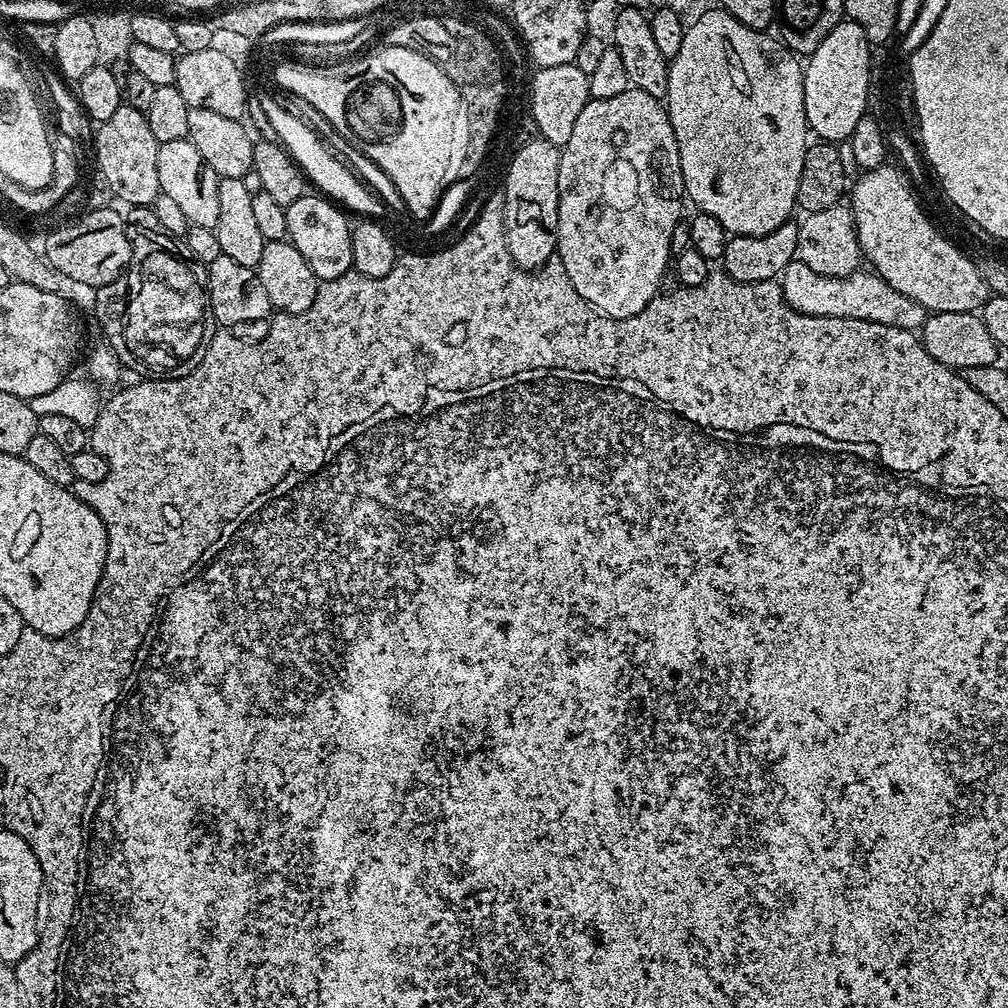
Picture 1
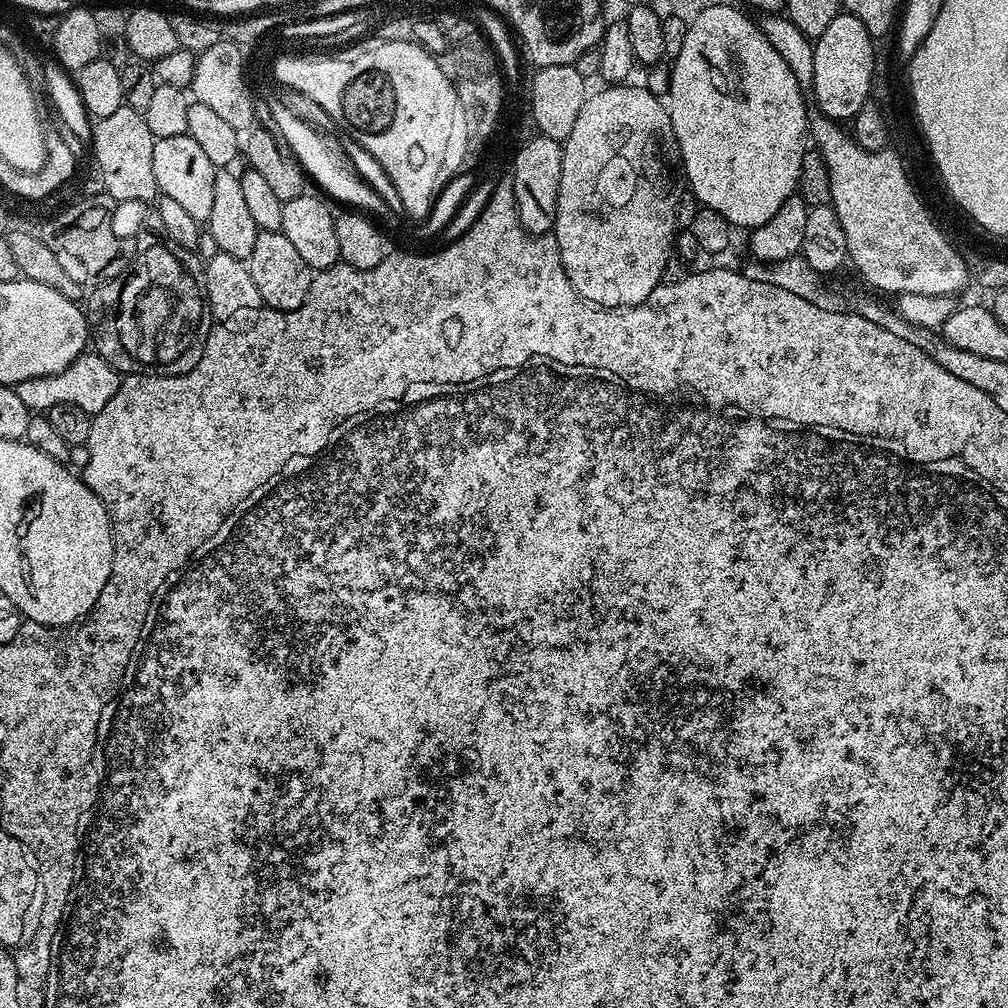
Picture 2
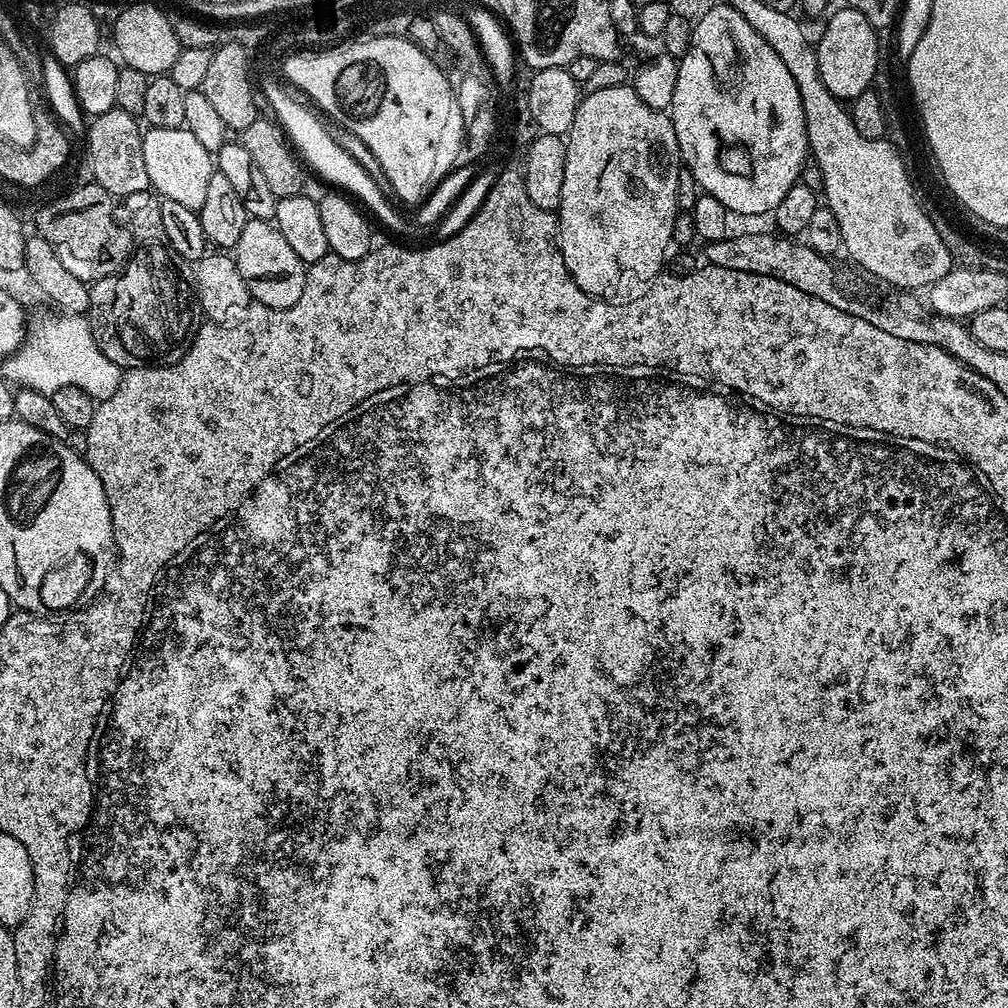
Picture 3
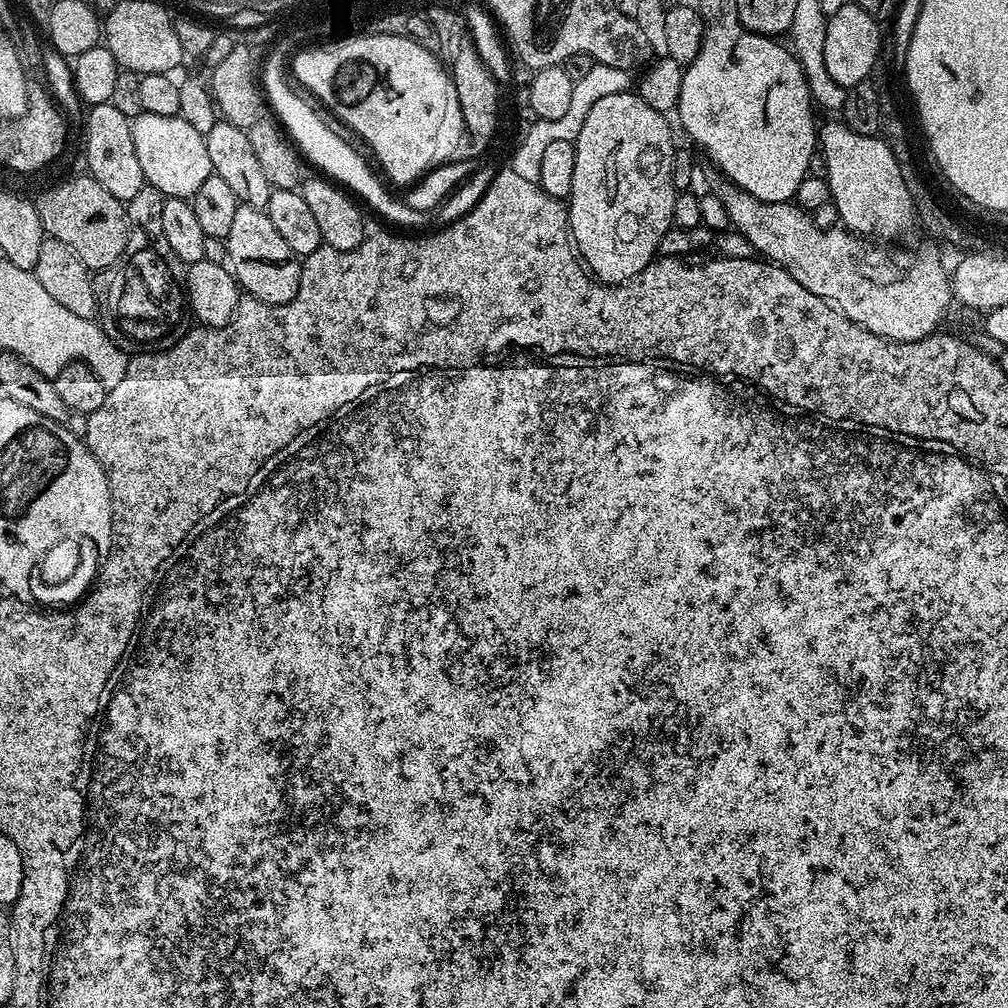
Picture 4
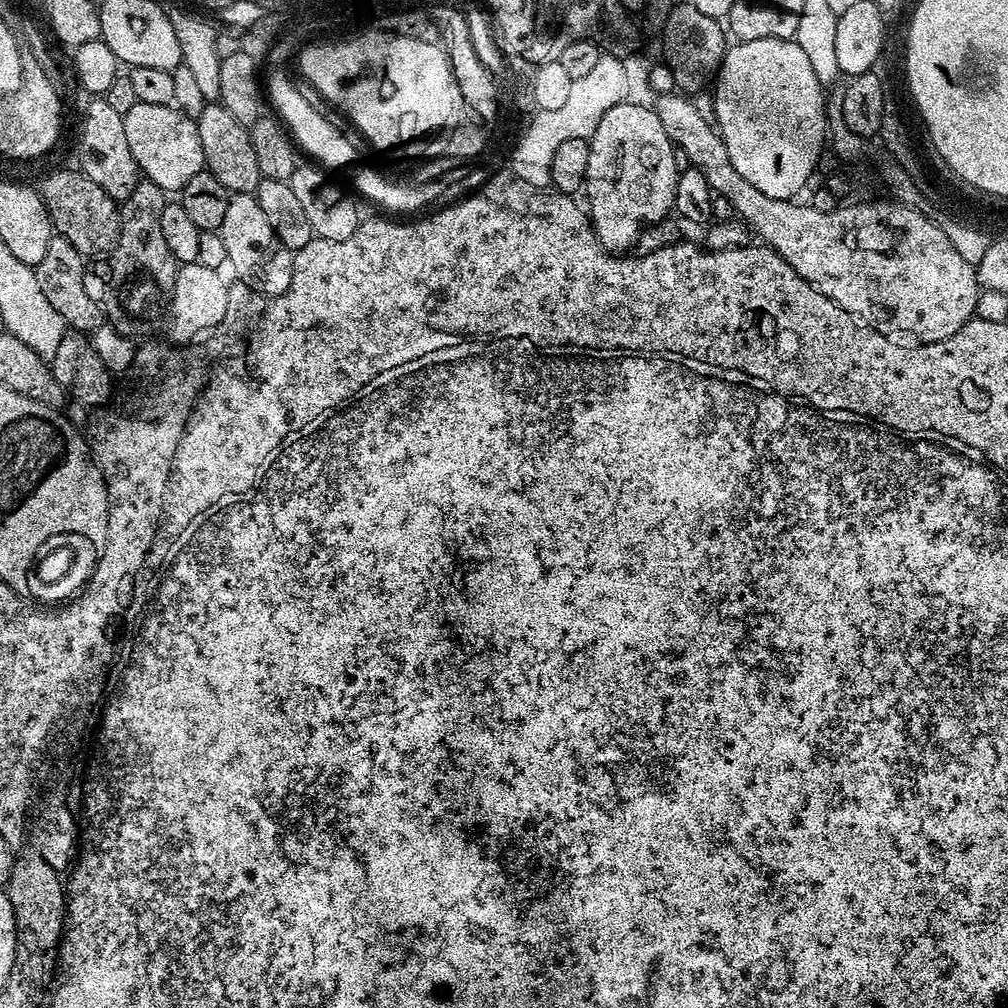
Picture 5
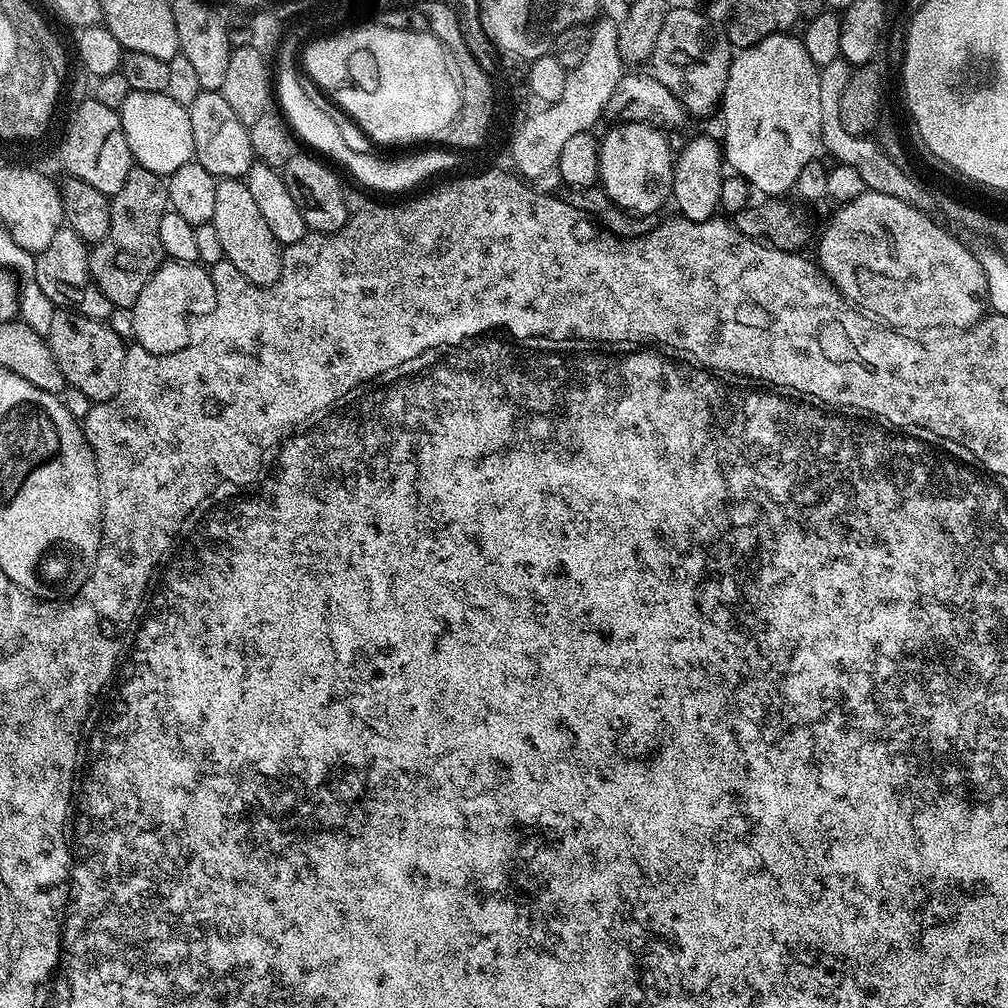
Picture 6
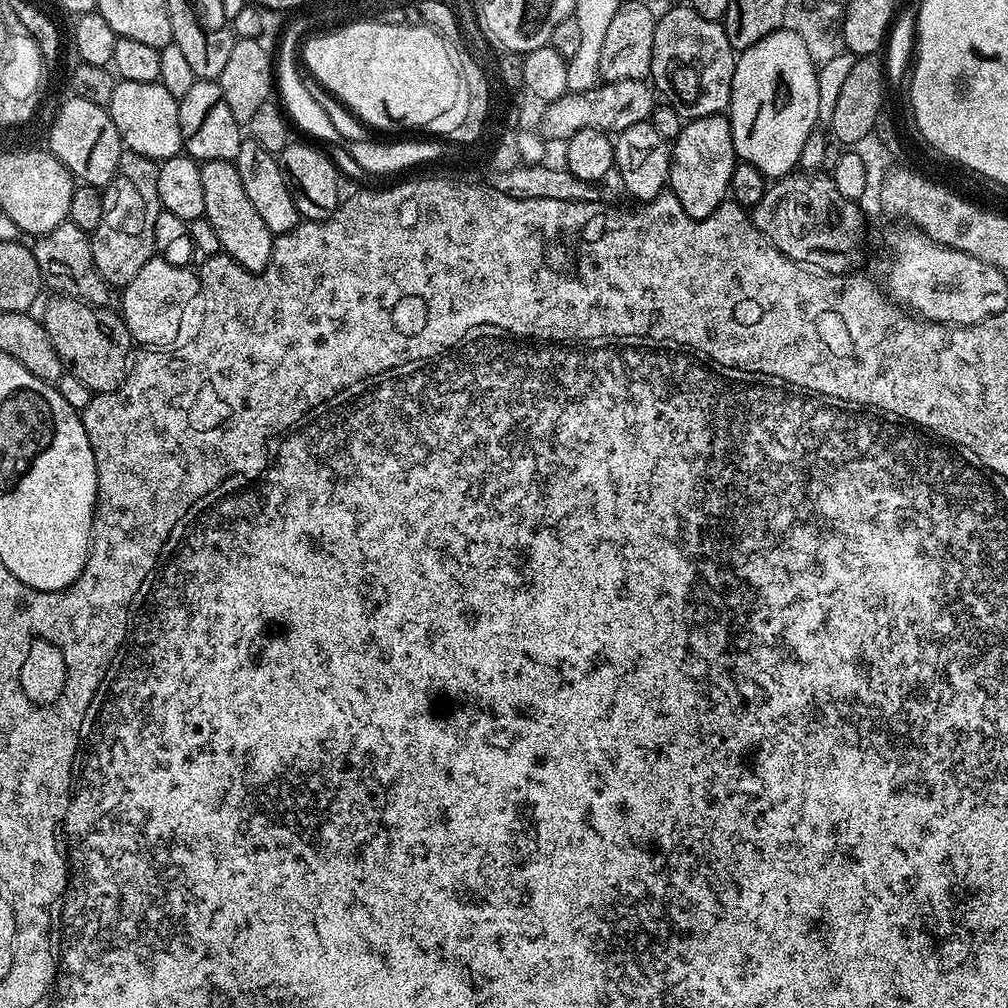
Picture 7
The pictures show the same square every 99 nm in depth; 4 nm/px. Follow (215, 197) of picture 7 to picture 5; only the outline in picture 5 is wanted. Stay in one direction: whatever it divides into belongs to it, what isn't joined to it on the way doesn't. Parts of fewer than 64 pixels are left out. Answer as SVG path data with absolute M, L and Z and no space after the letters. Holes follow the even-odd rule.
M233 192L229 195L226 215L218 233L224 256L236 271L235 279L264 296L281 296L290 286L294 274L292 254L274 234L262 206L258 206L255 195L250 192Z

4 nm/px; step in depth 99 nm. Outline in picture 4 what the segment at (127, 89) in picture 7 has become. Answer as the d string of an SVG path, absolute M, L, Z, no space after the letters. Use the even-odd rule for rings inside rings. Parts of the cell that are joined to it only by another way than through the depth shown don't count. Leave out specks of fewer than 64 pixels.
M141 112L139 116L131 117L132 133L134 134L134 150L138 154L138 163L142 165L142 174L145 181L154 185L165 197L179 196L190 198L206 182L206 178L213 175L210 166L210 154L206 151L205 133L194 130L190 122L186 122L181 116L163 116L162 114L150 114Z

